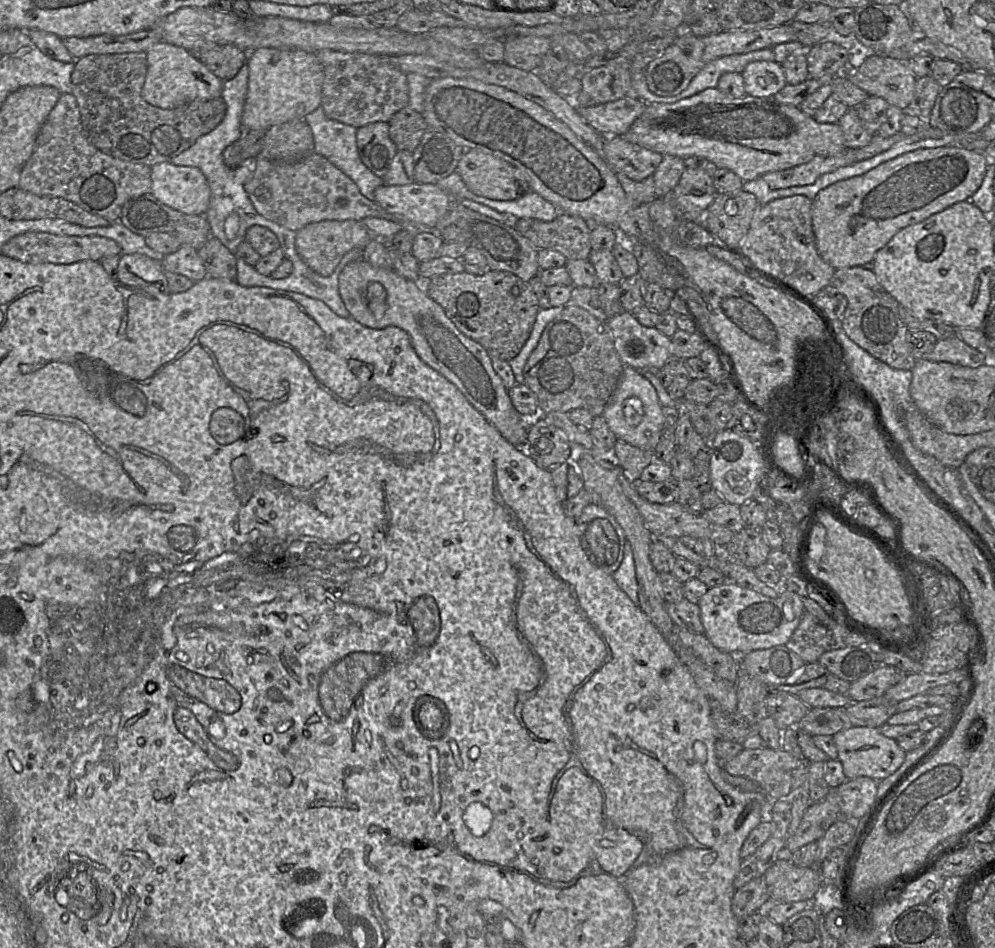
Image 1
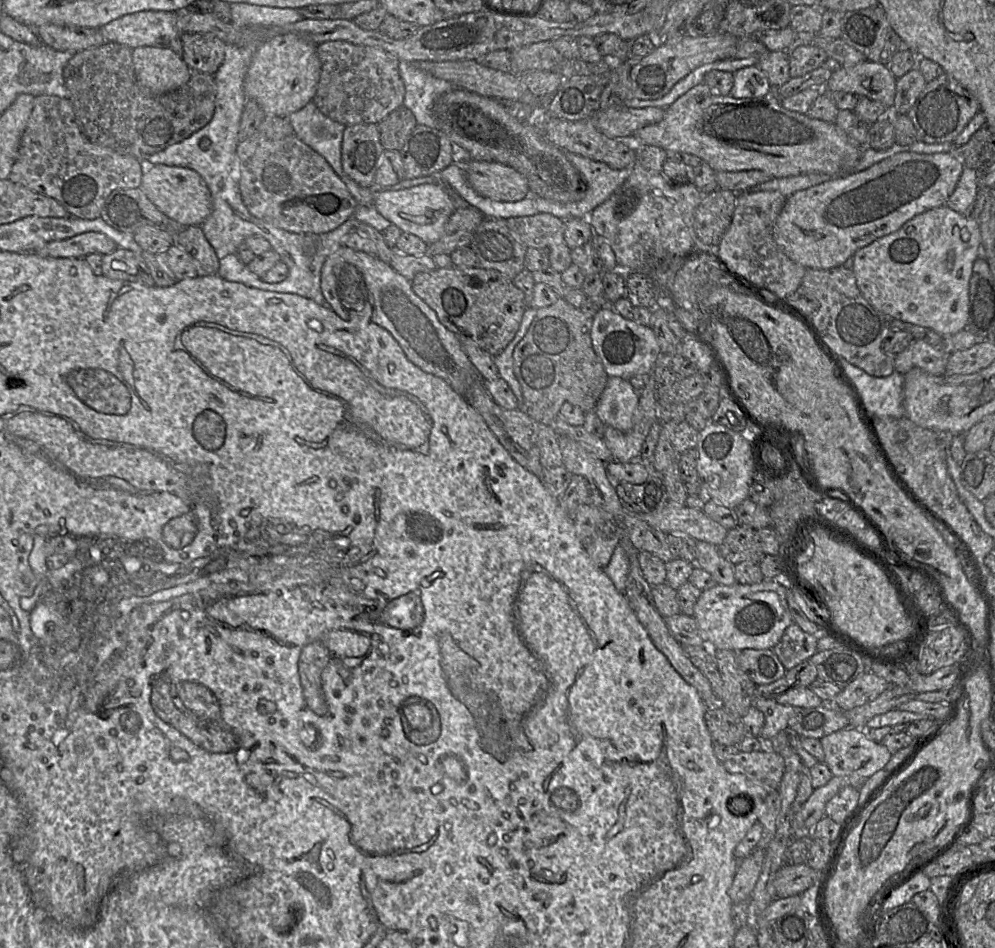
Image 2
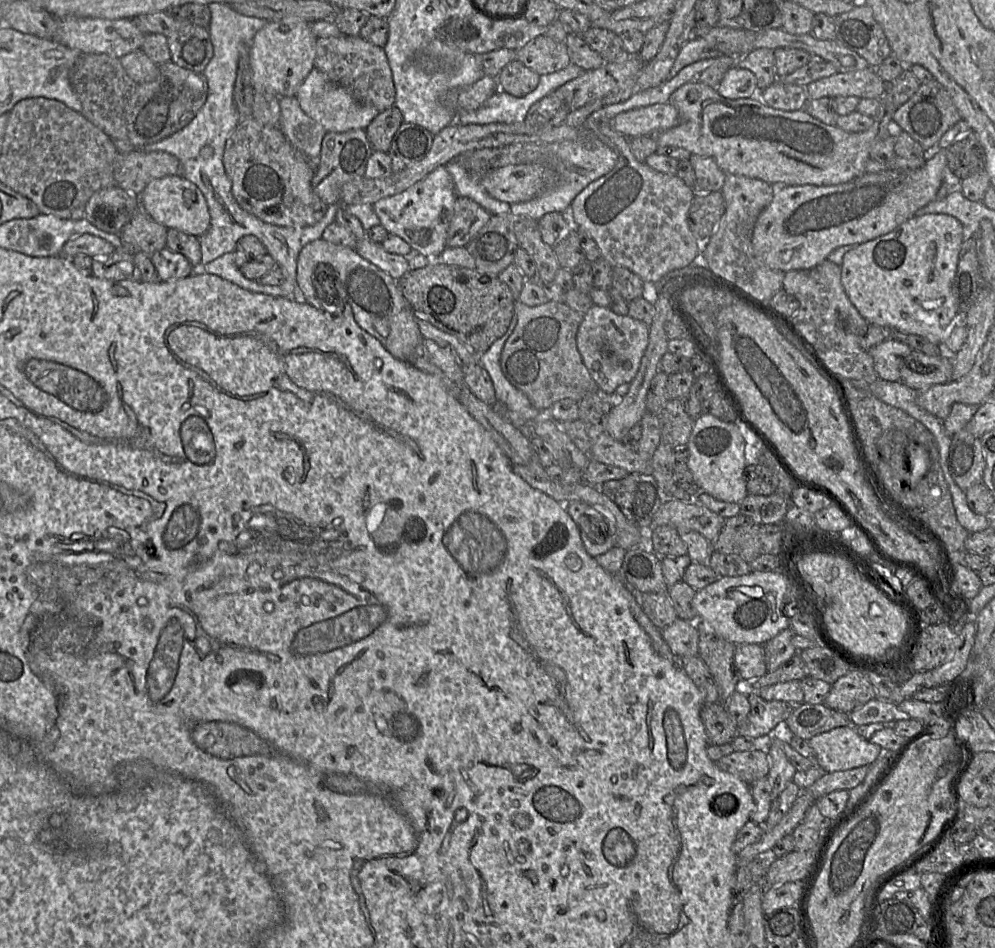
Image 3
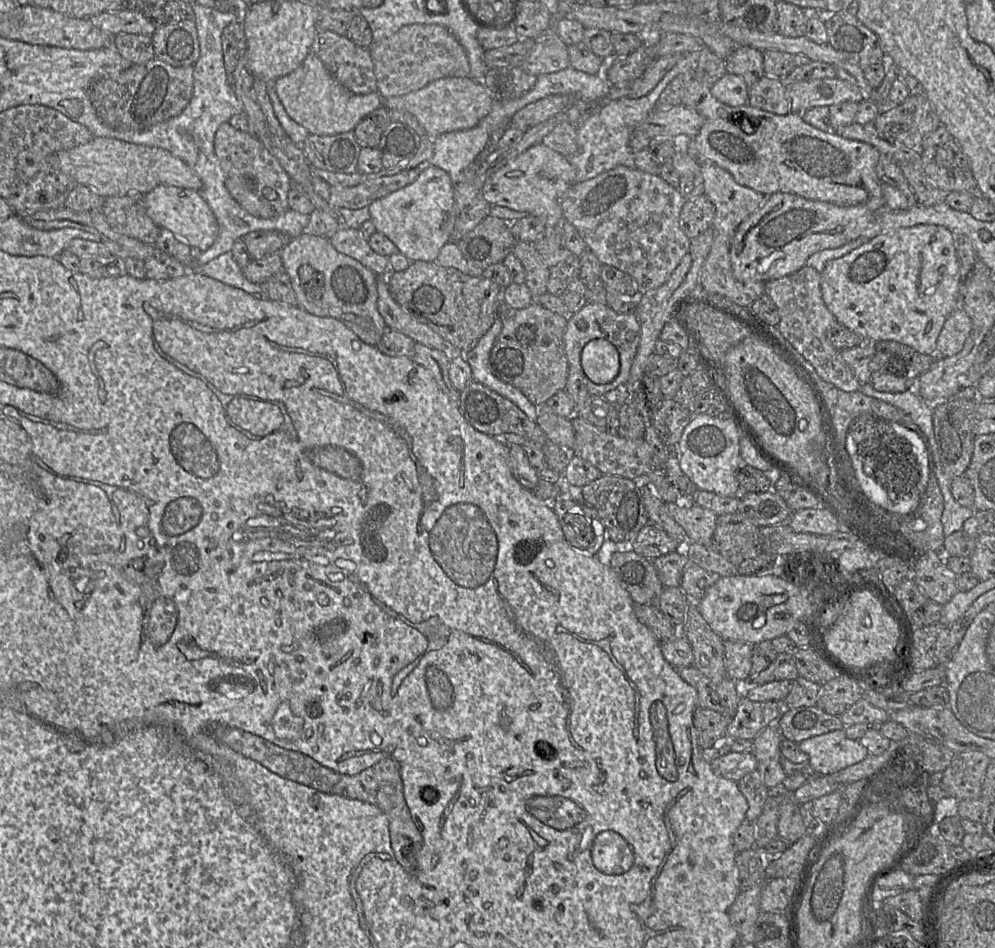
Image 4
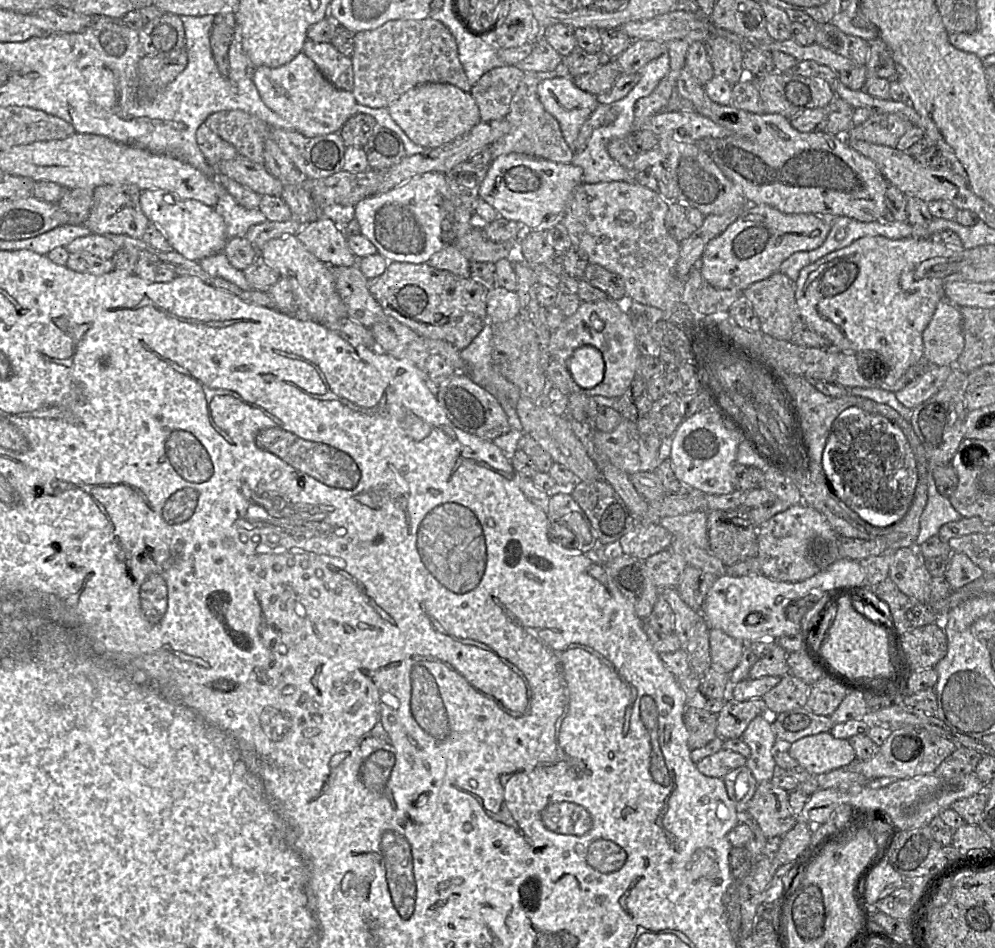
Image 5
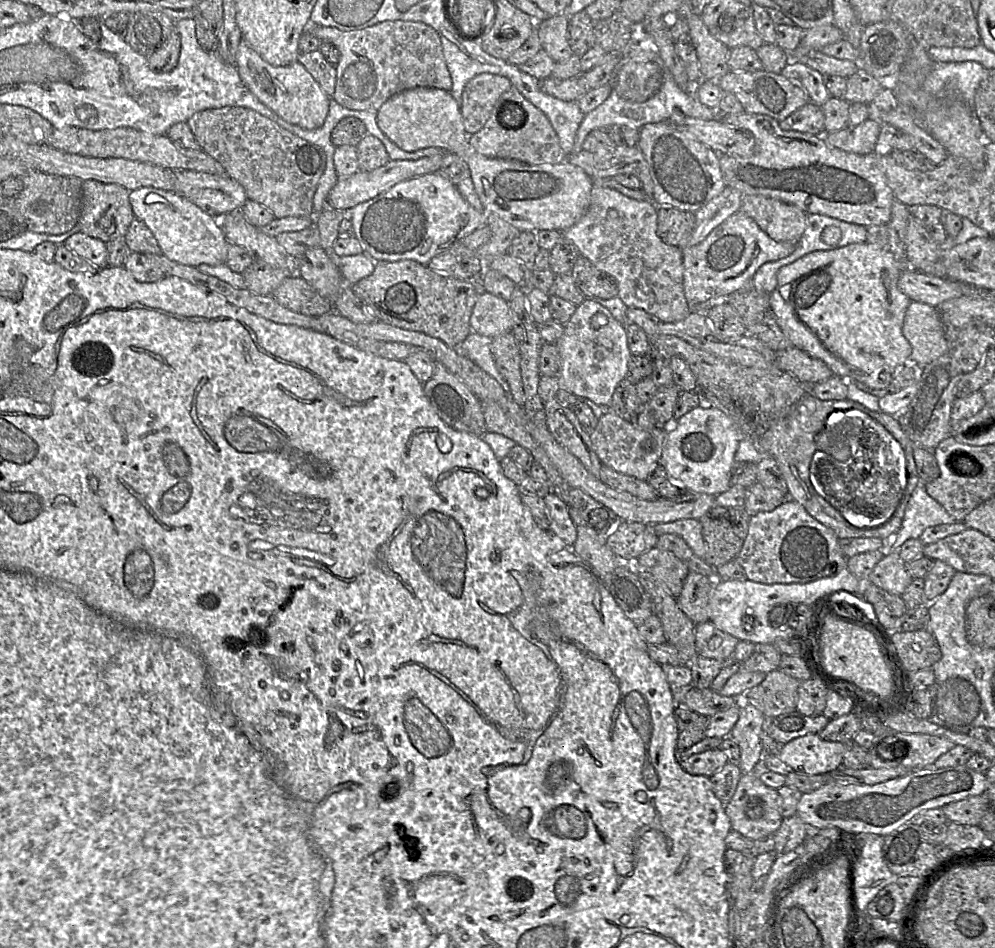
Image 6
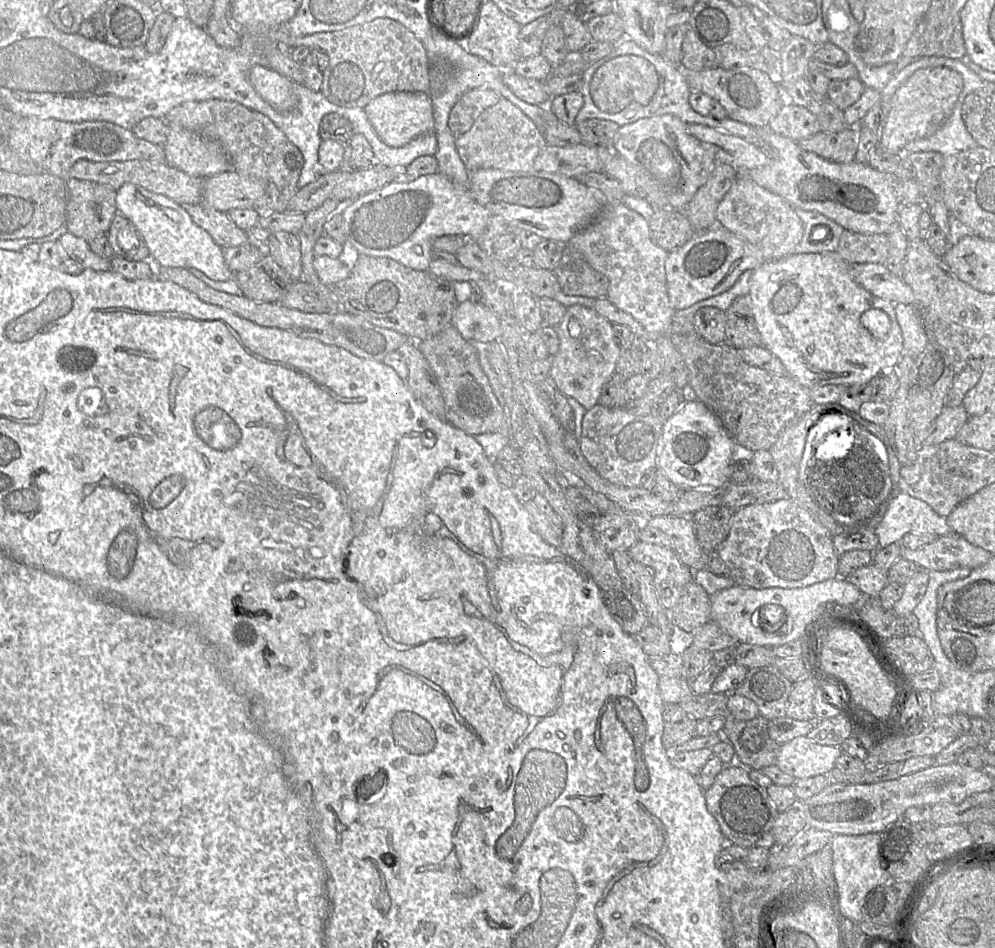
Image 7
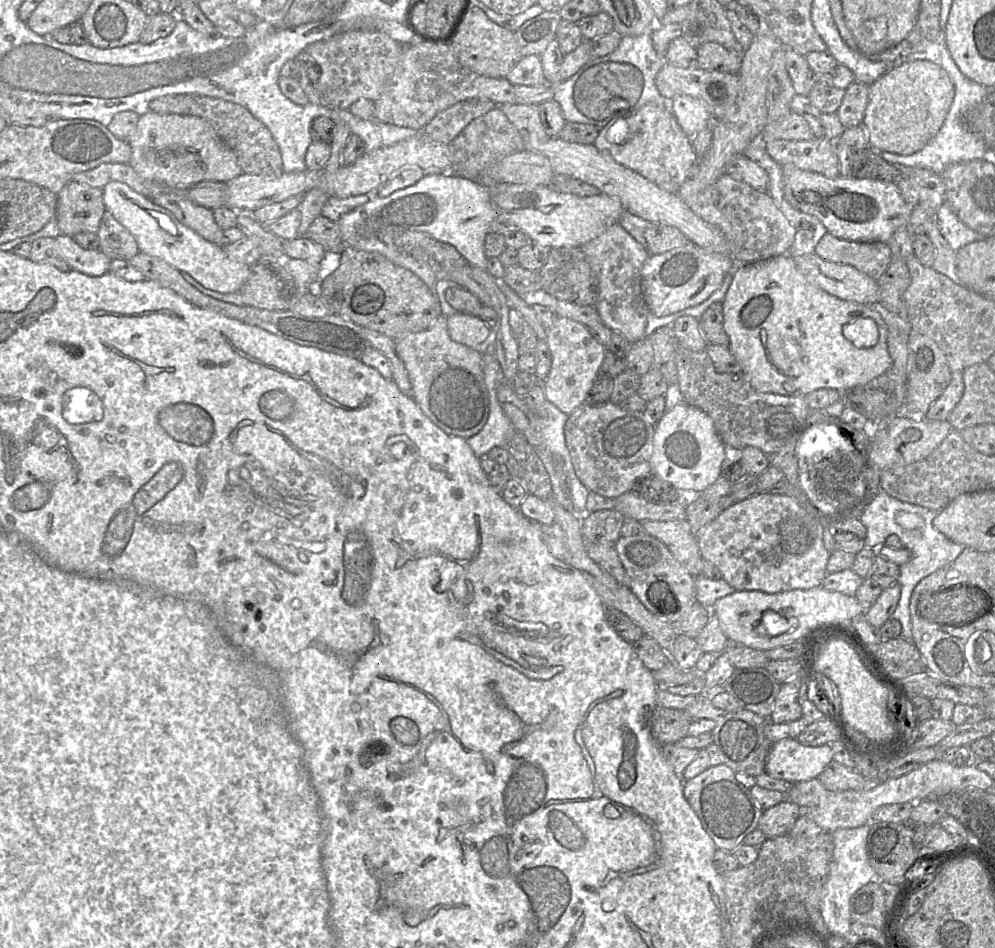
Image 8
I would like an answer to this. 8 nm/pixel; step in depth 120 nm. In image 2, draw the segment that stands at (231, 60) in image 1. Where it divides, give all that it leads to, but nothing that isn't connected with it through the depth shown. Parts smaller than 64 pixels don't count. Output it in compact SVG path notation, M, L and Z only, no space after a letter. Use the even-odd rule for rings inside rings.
M182 33L181 57L192 71L214 75L225 57L225 43L212 34Z

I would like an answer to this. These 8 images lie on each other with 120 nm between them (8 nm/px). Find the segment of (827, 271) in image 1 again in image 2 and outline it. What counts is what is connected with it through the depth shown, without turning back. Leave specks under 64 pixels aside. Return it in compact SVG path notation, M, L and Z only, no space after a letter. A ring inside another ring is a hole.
M777 191L738 192L731 224L714 248L731 274L782 299L799 288L807 271L807 268L789 259L774 240L775 223L786 200L787 196Z

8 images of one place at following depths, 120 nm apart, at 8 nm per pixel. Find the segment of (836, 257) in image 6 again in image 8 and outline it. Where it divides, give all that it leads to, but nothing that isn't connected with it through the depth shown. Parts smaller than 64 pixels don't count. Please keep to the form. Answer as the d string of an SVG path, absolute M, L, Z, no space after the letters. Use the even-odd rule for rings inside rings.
M782 255L767 260L753 262L753 263L736 263L734 271L732 272L732 282L727 290L727 293L722 301L723 307L723 327L729 337L728 348L737 360L740 373L750 383L750 385L759 392L774 393L784 396L799 396L821 389L830 388L838 391L845 391L849 388L865 384L879 375L884 374L891 367L891 357L887 345L887 325L880 315L880 313L873 309L871 304L860 304L856 302L839 299L829 293L825 292L812 282L810 282L797 268L794 258L790 255ZM858 318L873 319L879 329L878 342L868 348L857 348L843 335L843 327L851 321Z

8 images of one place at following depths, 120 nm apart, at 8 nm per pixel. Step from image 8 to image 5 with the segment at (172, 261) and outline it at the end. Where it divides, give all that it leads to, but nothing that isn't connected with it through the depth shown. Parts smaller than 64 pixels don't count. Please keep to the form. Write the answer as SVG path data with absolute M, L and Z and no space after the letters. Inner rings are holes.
M163 189L141 191L139 199L144 215L162 230L173 250L186 259L198 262L223 252L228 240L227 229L223 218L214 207L197 200L184 199L174 192Z

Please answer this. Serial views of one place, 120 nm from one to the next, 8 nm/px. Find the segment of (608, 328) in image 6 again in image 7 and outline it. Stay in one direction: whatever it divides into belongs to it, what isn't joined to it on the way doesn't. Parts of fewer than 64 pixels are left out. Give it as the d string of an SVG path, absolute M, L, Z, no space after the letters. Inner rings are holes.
M573 305L567 309L555 329L559 337L559 348L552 358L549 378L562 394L575 399L589 410L598 404L602 387L615 373L622 351L615 339L613 324L593 308Z

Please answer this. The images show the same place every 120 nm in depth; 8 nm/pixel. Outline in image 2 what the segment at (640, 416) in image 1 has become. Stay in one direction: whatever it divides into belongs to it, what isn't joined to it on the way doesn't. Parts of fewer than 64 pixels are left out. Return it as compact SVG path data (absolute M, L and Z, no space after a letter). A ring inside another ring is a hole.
M609 377L596 405L596 414L606 426L629 431L633 426L639 396L629 379Z

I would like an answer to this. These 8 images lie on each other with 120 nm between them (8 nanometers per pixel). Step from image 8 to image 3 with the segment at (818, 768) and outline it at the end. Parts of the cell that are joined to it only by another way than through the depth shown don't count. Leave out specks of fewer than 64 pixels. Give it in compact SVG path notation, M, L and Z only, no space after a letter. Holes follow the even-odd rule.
M853 725L836 727L808 740L815 751L816 765L824 772L844 771L872 764L884 750L860 736Z

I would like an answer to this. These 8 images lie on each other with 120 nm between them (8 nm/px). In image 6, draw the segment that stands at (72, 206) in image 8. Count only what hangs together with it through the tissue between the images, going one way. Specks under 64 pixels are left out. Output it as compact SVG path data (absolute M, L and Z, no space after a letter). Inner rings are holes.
M84 180L82 184L82 204L78 220L81 232L108 242L124 237L135 216L129 200L130 191L115 183Z

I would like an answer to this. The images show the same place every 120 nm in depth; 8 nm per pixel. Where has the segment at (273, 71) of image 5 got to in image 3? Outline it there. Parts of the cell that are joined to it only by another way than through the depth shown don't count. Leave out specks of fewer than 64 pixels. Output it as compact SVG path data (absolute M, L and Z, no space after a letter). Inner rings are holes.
M315 67L299 86L295 98L301 109L320 123L327 132L340 133L353 129L365 129L380 113L375 107L357 101L347 89L329 80Z

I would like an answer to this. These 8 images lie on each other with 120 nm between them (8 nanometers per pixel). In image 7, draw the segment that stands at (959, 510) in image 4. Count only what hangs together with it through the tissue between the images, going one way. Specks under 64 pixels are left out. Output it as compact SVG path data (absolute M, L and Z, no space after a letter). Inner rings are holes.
M896 489L885 504L884 516L874 531L879 548L900 543L905 534L934 534L938 537L955 534L946 519L926 502Z

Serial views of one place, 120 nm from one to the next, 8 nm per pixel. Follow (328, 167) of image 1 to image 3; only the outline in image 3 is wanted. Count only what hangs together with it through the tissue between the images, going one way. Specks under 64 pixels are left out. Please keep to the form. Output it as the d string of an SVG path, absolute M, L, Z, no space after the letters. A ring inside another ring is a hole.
M253 118L240 121L225 143L223 165L238 204L262 221L304 227L322 219L327 206L312 189L316 168L289 142L279 126L265 125Z

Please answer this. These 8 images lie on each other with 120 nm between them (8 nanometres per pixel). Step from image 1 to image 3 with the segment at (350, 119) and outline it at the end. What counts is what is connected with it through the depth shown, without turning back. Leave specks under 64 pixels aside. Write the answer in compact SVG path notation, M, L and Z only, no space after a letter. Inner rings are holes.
M360 36L318 38L315 68L329 80L347 89L360 103L382 112L395 103L396 90L392 71L383 47L376 46Z

